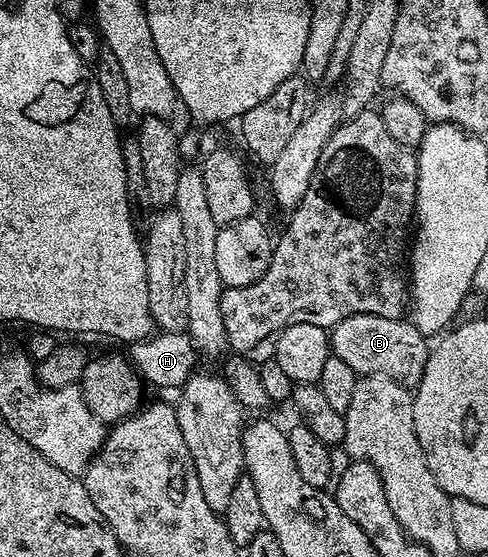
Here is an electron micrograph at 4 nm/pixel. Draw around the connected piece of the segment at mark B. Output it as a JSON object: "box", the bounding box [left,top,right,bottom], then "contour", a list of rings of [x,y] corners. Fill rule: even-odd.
{"box":[331,313,430,389],"contour":[[[374,313],[348,315],[331,328],[332,354],[342,357],[358,377],[385,375],[412,389],[420,382],[430,354],[430,343],[407,318],[391,319]]]}

